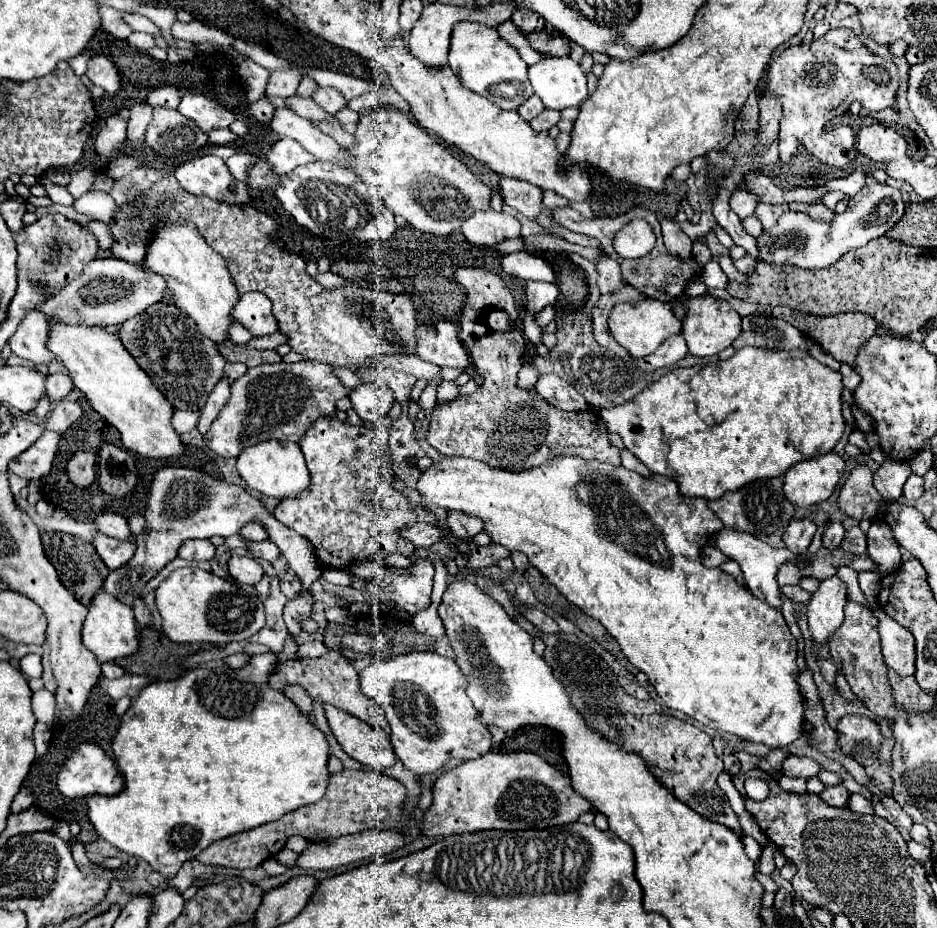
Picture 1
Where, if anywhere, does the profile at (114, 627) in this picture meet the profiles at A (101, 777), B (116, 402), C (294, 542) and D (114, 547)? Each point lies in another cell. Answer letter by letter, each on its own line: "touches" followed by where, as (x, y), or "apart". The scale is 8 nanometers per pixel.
A: apart
B: apart
C: touches (116, 596)
D: apart

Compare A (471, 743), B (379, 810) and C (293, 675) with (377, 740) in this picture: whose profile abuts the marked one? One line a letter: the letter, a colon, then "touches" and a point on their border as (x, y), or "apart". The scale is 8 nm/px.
A: touches (392, 746)
B: touches (374, 769)
C: touches (357, 718)

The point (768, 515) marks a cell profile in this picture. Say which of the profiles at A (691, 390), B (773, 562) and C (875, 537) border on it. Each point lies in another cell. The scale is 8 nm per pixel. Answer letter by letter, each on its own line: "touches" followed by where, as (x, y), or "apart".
A: touches (745, 485)
B: touches (743, 531)
C: apart

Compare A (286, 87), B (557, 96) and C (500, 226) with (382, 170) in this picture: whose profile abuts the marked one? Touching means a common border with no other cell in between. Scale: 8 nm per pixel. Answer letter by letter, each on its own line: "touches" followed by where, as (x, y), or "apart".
A: apart
B: apart
C: touches (471, 215)

